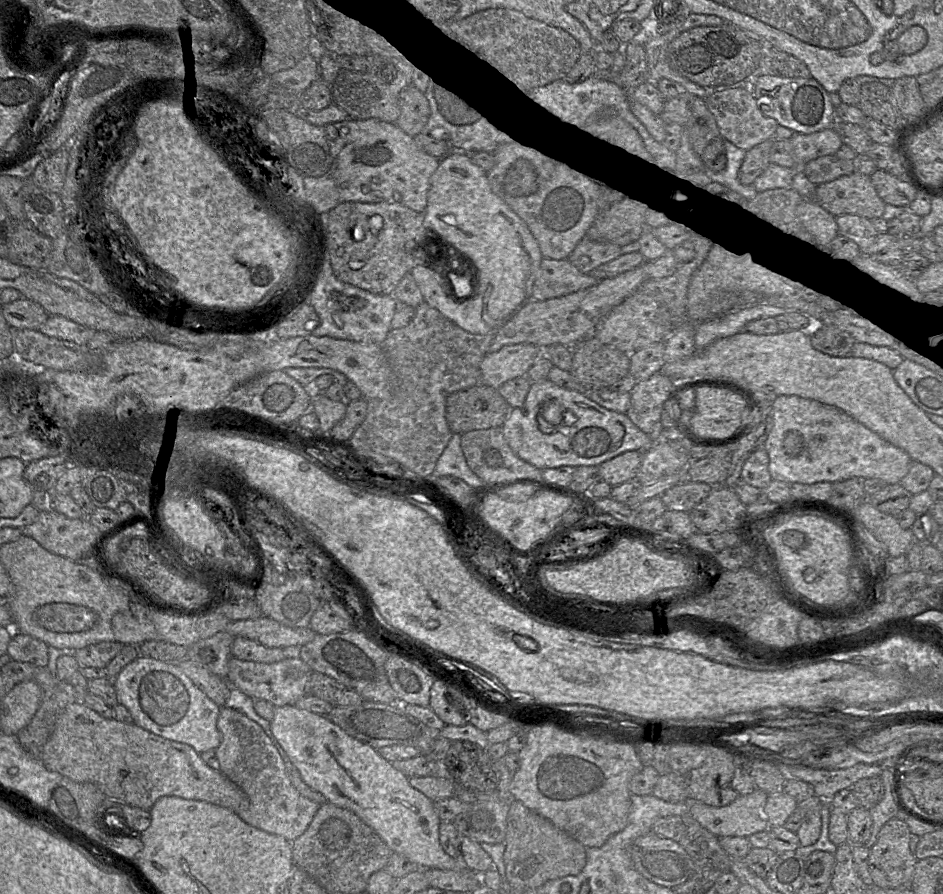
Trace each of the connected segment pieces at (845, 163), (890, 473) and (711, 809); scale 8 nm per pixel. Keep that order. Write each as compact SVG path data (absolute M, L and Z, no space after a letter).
M828 155L809 161L803 166L802 171L811 183L818 186L853 174L854 166L852 160Z
M779 396L765 403L763 411L769 418L769 432L762 447L768 454L768 469L773 480L810 485L817 482L841 482L851 478L878 478L887 485L894 485L900 483L913 462L904 450L833 406L799 396Z
M755 789L750 794L739 795L732 803L722 807L691 800L689 814L718 838L749 837L770 828L763 815L767 798L764 791Z

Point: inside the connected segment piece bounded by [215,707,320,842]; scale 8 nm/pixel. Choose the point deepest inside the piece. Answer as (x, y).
(246, 755)

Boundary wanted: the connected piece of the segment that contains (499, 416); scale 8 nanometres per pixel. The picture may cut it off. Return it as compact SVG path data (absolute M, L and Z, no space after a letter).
M480 383L449 395L445 418L452 433L464 434L502 427L510 409L498 389Z

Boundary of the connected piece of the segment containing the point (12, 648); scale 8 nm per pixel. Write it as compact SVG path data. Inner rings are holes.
M13 631L7 653L11 660L28 662L39 667L48 664L48 645L35 637Z

